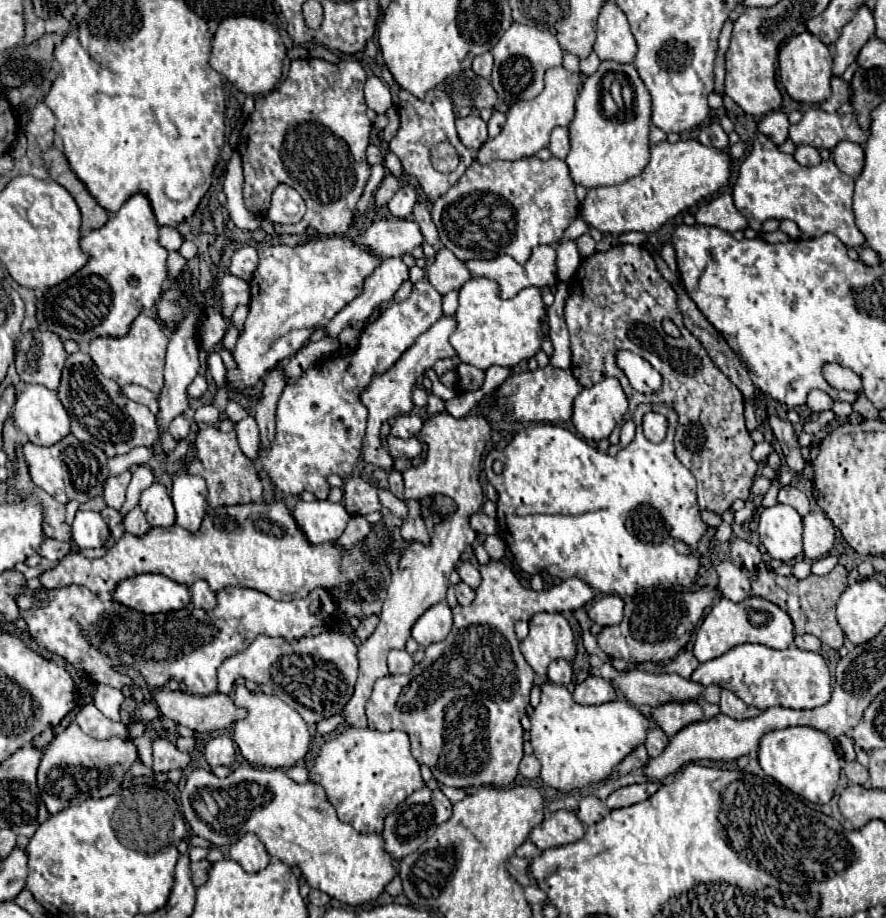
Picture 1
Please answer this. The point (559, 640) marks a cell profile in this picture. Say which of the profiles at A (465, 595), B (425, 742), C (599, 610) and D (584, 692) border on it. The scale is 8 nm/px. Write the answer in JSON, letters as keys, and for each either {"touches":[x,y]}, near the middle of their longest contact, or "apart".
{"A":"apart","B":{"touches":[526,659]},"C":"apart","D":"apart"}

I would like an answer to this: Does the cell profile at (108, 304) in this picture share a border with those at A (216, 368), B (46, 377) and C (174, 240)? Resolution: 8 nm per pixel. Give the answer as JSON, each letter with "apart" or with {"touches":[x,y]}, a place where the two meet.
{"A":"apart","B":{"touches":[52,331]},"C":{"touches":[161,243]}}

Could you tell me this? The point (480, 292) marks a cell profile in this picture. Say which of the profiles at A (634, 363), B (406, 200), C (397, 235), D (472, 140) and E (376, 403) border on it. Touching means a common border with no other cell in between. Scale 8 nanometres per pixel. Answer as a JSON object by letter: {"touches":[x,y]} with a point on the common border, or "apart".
{"A":"apart","B":"apart","C":"apart","D":"apart","E":{"touches":[452,333]}}

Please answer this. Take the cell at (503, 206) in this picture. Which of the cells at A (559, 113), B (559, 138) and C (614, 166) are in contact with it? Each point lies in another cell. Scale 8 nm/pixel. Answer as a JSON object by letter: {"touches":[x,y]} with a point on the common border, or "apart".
{"A":{"touches":[503,159]},"B":{"touches":[559,158]},"C":{"touches":[569,173]}}

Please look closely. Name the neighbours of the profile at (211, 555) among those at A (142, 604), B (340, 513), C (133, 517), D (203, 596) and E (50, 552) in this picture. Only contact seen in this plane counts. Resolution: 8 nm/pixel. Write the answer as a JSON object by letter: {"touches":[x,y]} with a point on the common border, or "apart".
{"A":{"touches":[152,573]},"B":{"touches":[304,534]},"C":{"touches":[138,535]},"D":{"touches":[207,582]},"E":{"touches":[63,557]}}

